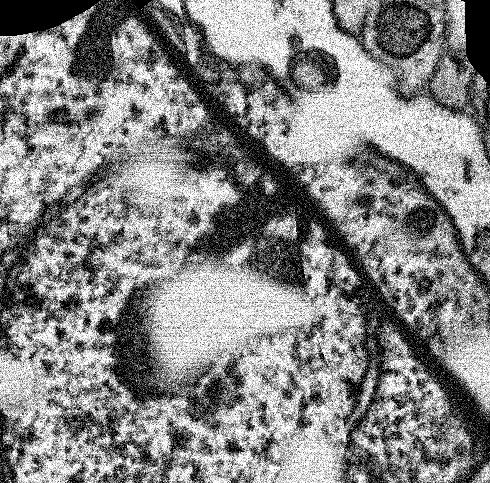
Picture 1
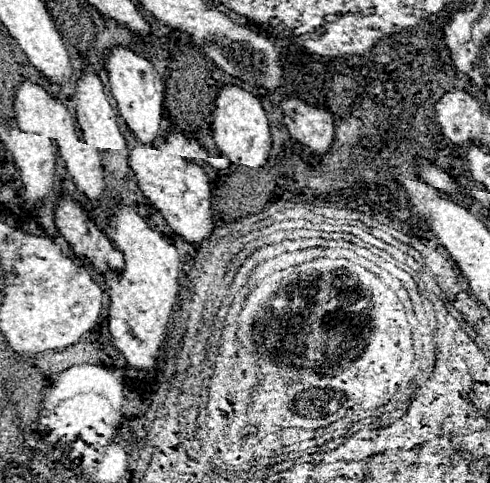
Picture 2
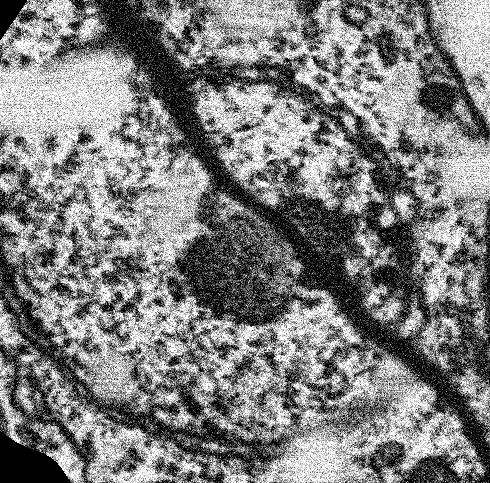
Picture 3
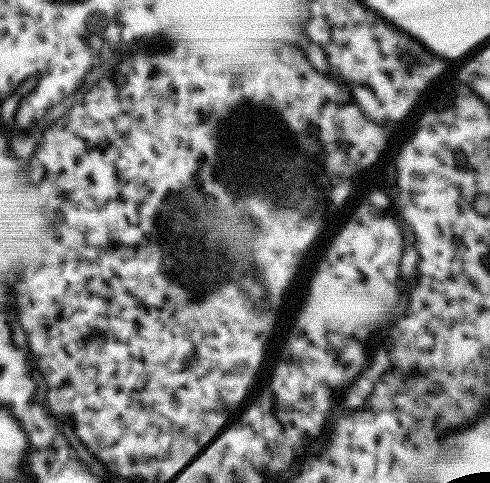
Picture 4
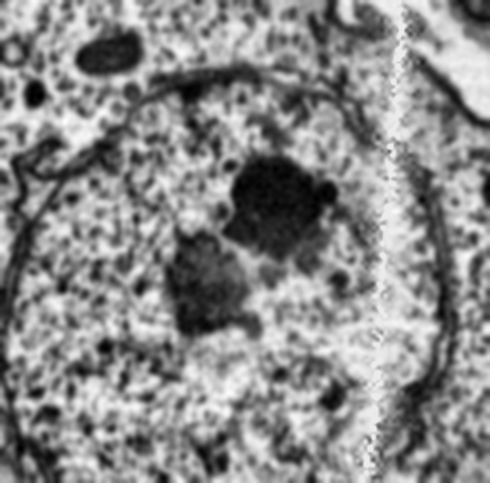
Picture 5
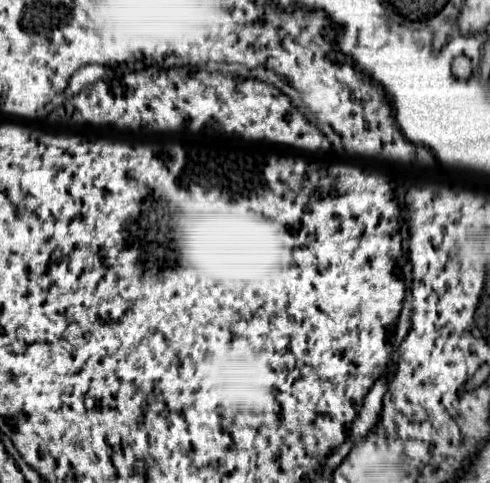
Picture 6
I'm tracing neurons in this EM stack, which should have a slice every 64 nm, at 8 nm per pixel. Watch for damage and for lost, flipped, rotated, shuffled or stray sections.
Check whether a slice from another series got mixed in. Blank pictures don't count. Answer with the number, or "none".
2

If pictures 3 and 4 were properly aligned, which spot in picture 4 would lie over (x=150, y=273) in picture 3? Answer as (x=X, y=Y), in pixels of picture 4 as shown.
(x=160, y=322)

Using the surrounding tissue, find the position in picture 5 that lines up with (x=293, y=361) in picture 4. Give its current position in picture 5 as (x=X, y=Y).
(x=313, y=457)

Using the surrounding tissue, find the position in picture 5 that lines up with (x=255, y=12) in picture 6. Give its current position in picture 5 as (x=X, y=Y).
(x=323, y=22)

